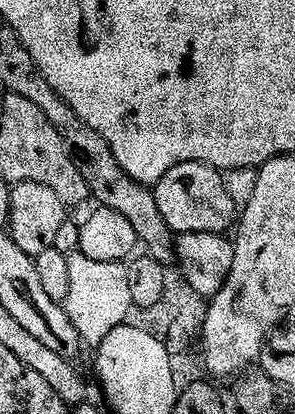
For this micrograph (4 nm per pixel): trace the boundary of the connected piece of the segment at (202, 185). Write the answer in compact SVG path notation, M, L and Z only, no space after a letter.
M178 163L169 169L169 173L159 176L153 190L157 209L161 209L165 225L169 225L176 236L197 233L223 235L227 230L230 232L236 222L237 208L233 197L229 197L225 189L223 175L207 163Z

